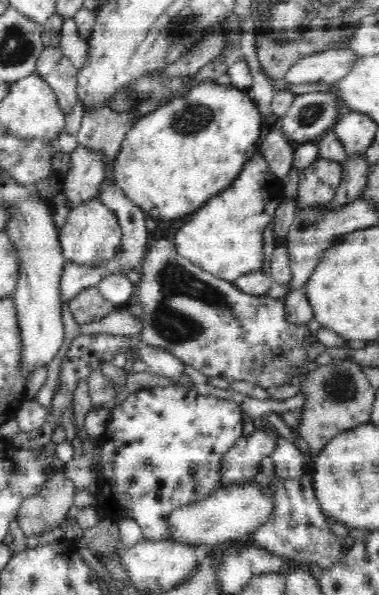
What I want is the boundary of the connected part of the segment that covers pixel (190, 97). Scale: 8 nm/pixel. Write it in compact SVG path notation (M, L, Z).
M215 81L201 83L184 95L160 104L126 132L113 161L113 179L127 199L148 217L172 219L192 213L234 182L247 161L258 151L263 117L247 90L226 88Z

